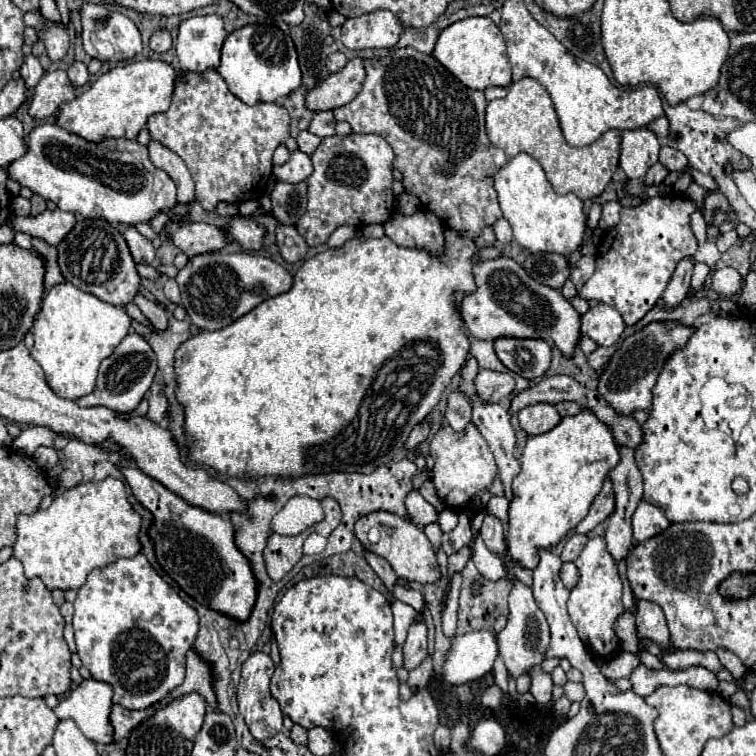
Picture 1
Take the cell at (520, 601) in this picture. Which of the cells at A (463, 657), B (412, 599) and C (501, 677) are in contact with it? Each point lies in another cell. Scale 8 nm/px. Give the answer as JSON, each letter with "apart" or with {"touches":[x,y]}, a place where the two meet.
{"A":{"touches":[497,644]},"B":"apart","C":{"touches":[504,664]}}

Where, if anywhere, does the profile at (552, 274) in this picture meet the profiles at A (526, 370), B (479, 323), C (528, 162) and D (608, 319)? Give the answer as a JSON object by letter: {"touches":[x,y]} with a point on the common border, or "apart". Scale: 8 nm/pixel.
{"A":"apart","B":{"touches":[538,281]},"C":{"touches":[550,252]},"D":"apart"}

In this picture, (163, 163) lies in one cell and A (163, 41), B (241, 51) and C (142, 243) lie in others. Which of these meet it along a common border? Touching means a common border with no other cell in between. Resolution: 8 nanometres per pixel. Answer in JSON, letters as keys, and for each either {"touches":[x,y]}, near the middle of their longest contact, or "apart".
{"A":"apart","B":"apart","C":"apart"}

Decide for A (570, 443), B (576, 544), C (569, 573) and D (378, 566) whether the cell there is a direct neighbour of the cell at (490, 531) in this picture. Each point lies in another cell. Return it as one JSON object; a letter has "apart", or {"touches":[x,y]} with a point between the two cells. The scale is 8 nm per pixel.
{"A":{"touches":[505,542]},"B":"apart","C":"apart","D":"apart"}

